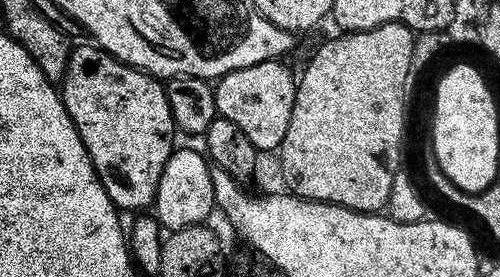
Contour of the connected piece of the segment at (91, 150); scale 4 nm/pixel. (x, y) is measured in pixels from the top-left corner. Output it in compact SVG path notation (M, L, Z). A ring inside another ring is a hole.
M95 45L87 46L73 46L68 68L58 87L60 97L66 105L66 113L70 113L70 121L74 121L82 137L82 145L86 145L86 153L95 165L96 176L110 201L121 212L140 213L155 204L162 169L166 169L166 161L174 150L172 134L177 134L178 128L170 113L168 92L161 80L118 61Z

